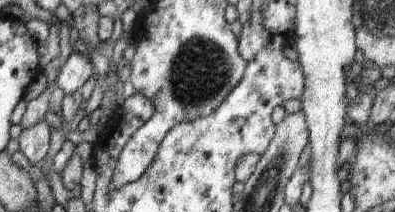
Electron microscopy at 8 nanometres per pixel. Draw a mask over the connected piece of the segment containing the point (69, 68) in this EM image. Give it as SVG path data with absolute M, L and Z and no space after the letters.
M79 52L72 53L59 71L57 86L65 95L81 91L83 85L92 75L92 71L93 64L87 59L87 55Z

